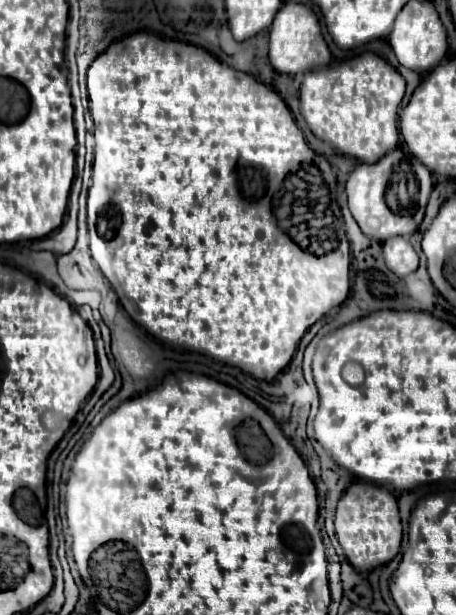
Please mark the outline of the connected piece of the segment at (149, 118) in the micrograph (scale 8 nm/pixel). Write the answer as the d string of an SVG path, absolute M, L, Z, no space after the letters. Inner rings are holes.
M144 31L128 34L124 40L118 40L106 52L102 52L92 62L92 68L86 70L86 94L82 94L82 90L80 94L82 105L85 109L90 109L93 121L93 129L86 134L85 167L79 196L80 202L82 194L86 200L88 246L92 250L94 262L100 266L100 270L116 290L124 310L136 324L144 326L164 342L208 354L224 364L240 368L242 372L258 380L270 382L288 366L304 332L332 308L340 306L350 290L350 248L344 236L340 238L340 246L336 250L324 256L314 256L294 244L278 228L272 214L272 196L280 188L286 174L296 172L302 162L314 162L316 158L316 152L306 144L304 134L296 126L288 106L276 90L256 82L254 76L246 72L238 72L222 64L204 48Z

